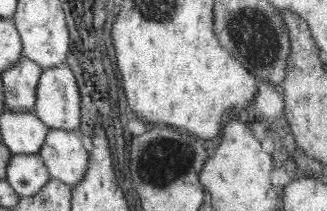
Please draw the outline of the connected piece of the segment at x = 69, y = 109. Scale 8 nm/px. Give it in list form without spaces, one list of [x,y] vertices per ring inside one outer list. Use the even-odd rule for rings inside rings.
[[[67,64],[43,70],[36,87],[35,106],[34,112],[47,128],[79,132],[81,97]]]

